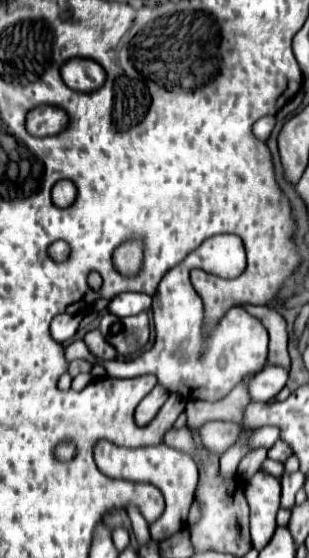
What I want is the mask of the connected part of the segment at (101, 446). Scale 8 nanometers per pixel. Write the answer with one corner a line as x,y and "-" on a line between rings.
98,441
94,447
94,461
96,461
98,469
104,471
108,477
146,481
146,483
156,485
162,491
162,495
166,499
166,509
164,509
162,517
150,525
150,537
154,541
164,541
186,525
188,509
192,505
194,491
198,485
198,467
190,455
186,455
178,449
170,449
164,443
150,445
150,447
126,449
126,447
118,447
110,441

